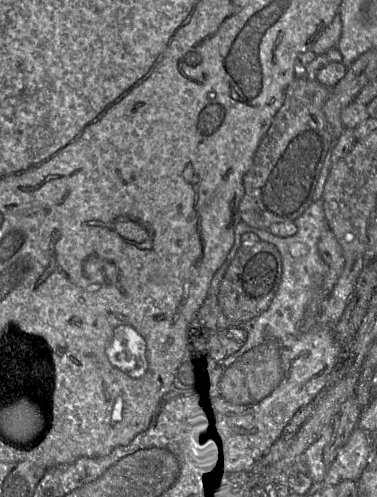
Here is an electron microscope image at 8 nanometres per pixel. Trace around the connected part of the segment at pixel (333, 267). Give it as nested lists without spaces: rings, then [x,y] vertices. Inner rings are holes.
[[[330,228],[322,234],[318,242],[318,250],[323,261],[329,267],[329,273],[324,280],[323,289],[331,294],[342,274],[345,259],[342,248]]]

